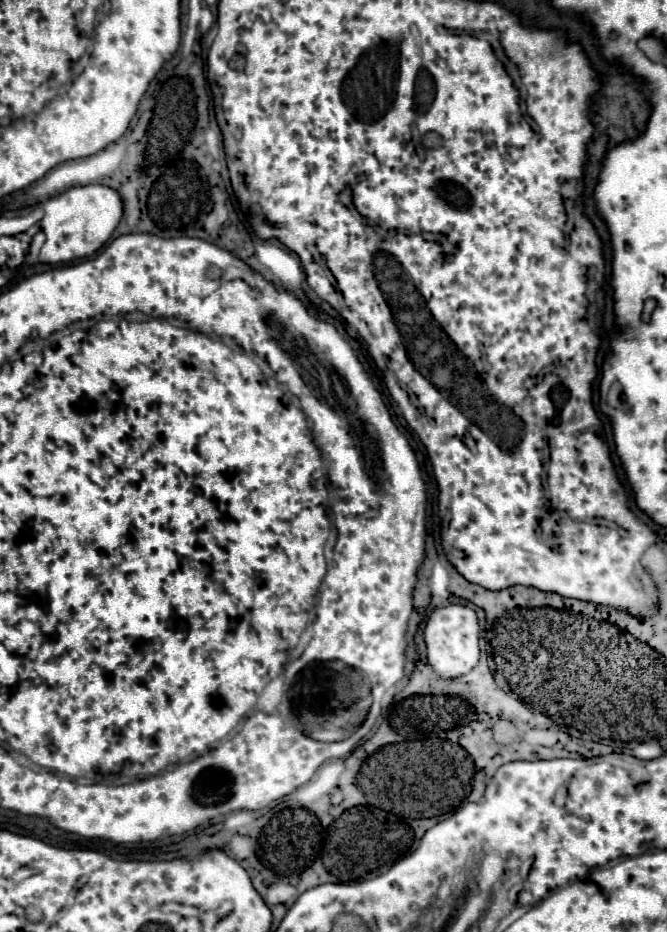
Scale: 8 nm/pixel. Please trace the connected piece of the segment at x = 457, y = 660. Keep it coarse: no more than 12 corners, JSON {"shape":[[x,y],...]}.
{"shape":[[473,608],[431,610],[423,630],[427,664],[445,680],[481,660]]}

